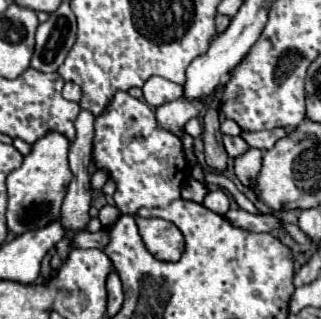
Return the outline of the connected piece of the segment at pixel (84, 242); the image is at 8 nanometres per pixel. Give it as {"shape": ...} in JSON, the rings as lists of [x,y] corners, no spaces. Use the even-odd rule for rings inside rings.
{"shape":[[[101,228],[99,232],[79,232],[73,240],[75,248],[99,248],[103,250],[109,244],[109,230]]]}

